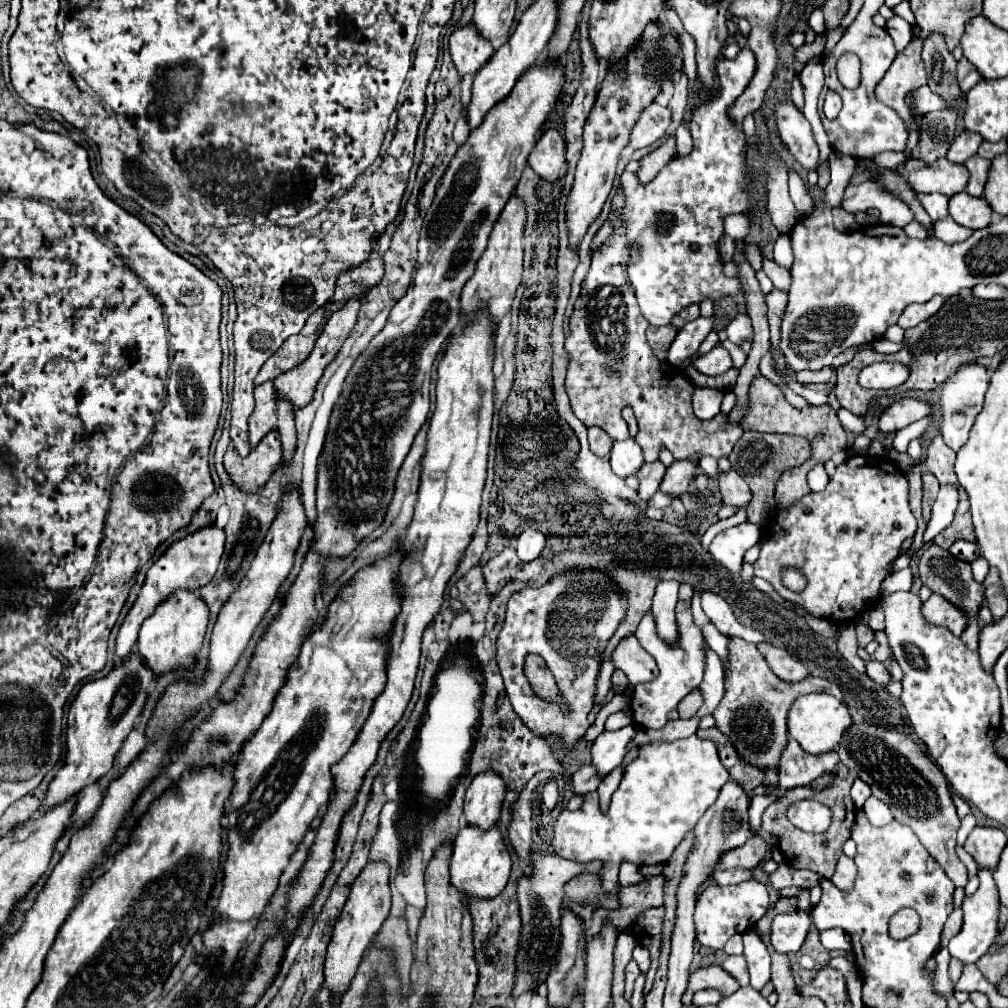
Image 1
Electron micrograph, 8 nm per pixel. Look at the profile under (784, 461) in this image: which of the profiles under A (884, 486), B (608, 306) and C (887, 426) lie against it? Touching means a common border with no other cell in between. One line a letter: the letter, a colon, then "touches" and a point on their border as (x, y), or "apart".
A: touches (772, 519)
B: touches (734, 444)
C: apart

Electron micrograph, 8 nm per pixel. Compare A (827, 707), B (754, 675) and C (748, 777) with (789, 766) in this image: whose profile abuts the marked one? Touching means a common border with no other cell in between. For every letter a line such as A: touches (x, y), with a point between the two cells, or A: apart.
A: touches (805, 750)
B: touches (780, 761)
C: apart

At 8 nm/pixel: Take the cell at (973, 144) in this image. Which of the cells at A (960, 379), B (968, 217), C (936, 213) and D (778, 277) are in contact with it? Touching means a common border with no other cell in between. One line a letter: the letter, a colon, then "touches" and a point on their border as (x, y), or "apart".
A: apart
B: apart
C: apart
D: apart

